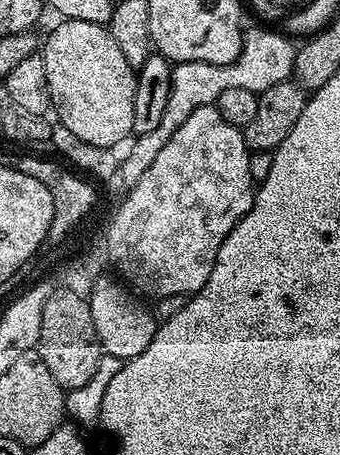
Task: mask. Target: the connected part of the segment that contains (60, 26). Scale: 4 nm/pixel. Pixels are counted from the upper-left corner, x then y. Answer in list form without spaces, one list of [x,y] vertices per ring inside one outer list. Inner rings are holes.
[[[62,19],[56,22],[50,36],[44,39],[40,54],[44,61],[44,69],[48,73],[48,89],[53,114],[58,114],[57,122],[61,126],[72,129],[80,141],[88,141],[88,145],[117,148],[121,139],[131,138],[132,97],[136,93],[136,71],[125,61],[120,48],[112,37],[109,26],[94,24],[92,21]]]

